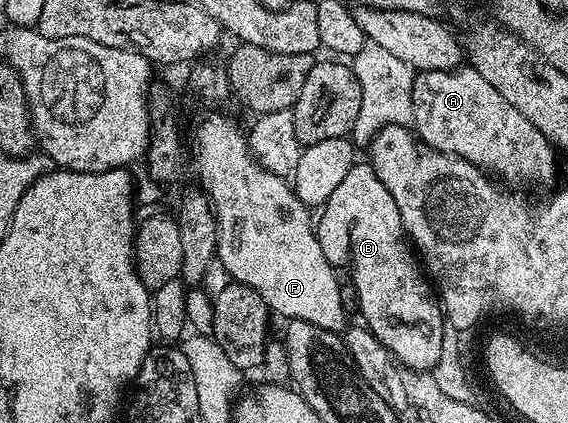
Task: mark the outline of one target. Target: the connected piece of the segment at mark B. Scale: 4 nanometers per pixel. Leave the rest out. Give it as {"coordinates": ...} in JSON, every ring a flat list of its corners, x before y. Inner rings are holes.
{"coordinates":[[362,160,356,161,346,173,345,180,341,181,321,207,321,213,323,215,320,218,318,215,317,218,321,252,325,252,325,260,329,260,332,266,344,266,343,270,350,275,353,284,356,285,357,310,363,313,362,321,372,336,402,366,420,372,434,371,445,343,445,311,416,251,409,245,408,235,403,233,401,212,397,212,397,204,393,204,389,188,385,188,385,184,370,164]]}

